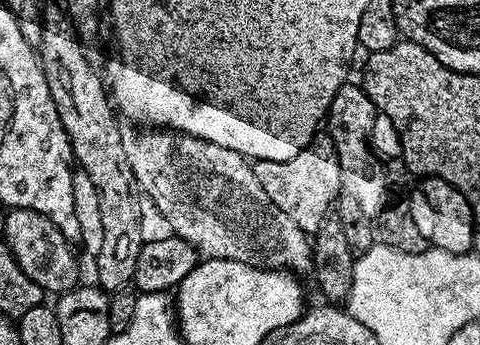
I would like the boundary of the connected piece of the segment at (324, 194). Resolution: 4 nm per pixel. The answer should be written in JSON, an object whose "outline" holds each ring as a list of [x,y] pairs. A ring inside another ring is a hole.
{"outline":[[[324,131],[317,132],[315,138],[292,159],[286,162],[257,159],[252,168],[254,177],[258,177],[262,189],[266,189],[266,197],[270,197],[280,212],[309,235],[314,235],[321,228],[343,190],[337,150],[333,139]]]}

